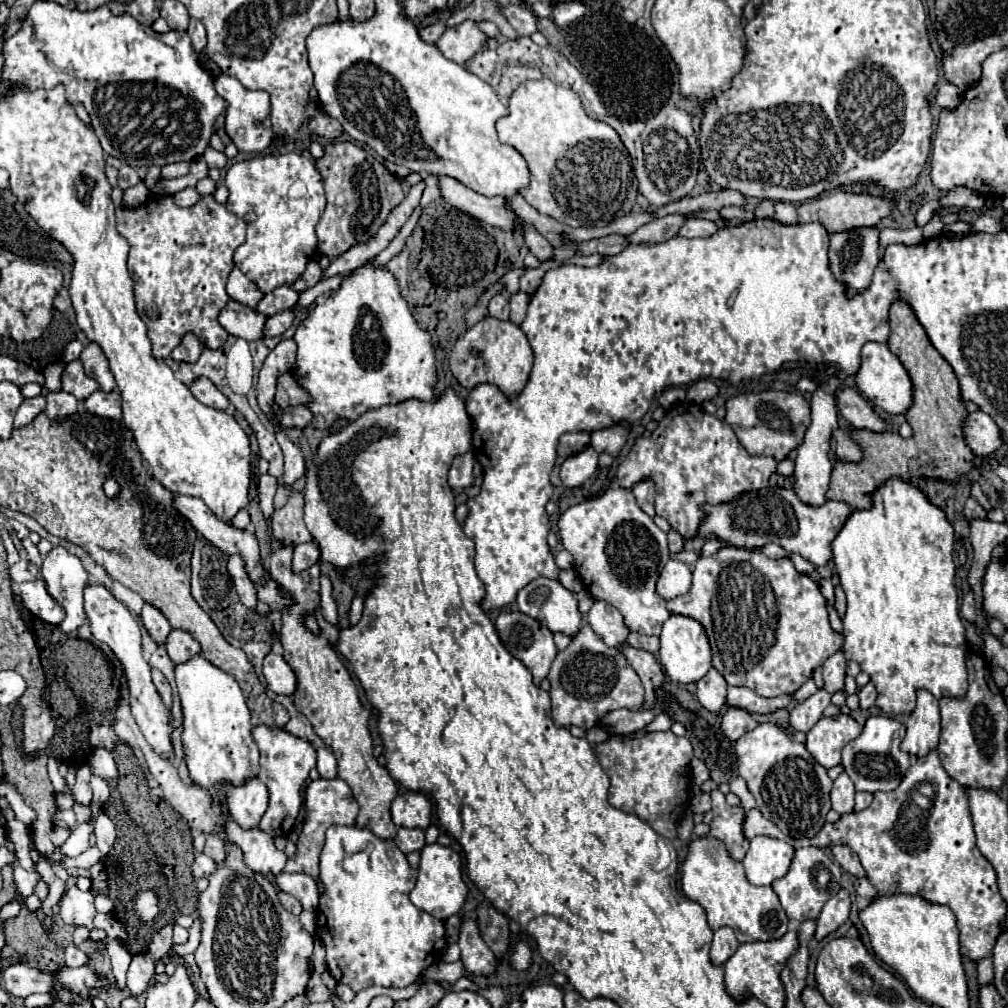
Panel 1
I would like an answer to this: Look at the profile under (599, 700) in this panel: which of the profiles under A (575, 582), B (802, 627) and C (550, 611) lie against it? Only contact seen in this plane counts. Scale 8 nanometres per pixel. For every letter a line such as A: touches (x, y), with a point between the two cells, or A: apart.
A: apart
B: apart
C: touches (578, 630)

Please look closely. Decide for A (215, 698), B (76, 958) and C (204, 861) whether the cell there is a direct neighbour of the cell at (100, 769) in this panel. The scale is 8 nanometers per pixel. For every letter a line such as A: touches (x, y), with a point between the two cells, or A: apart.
A: apart
B: apart
C: apart

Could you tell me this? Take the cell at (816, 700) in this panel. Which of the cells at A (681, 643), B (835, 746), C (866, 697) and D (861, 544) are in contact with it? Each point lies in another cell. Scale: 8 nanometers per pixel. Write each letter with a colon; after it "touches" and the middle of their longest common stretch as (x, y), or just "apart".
A: apart
B: touches (814, 724)
C: apart
D: apart

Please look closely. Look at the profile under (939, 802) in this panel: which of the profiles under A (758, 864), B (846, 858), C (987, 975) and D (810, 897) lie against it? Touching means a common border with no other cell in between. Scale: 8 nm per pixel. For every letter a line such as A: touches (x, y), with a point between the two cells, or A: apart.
A: touches (774, 837)
B: touches (853, 852)
C: touches (984, 958)
D: touches (811, 845)

